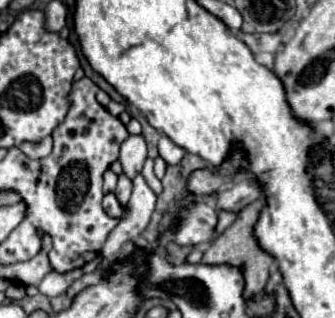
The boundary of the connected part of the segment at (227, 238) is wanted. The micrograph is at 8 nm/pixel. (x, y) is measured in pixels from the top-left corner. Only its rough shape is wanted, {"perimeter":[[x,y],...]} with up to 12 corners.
{"perimeter":[[265,199],[239,211],[209,243],[205,265],[233,265],[245,275],[245,301],[257,299],[273,257],[253,237]]}

